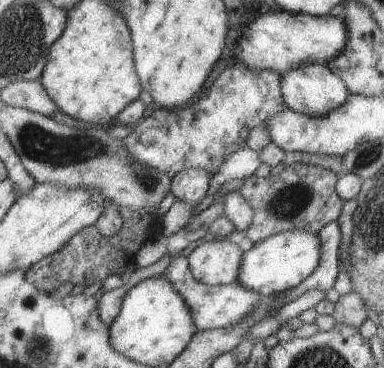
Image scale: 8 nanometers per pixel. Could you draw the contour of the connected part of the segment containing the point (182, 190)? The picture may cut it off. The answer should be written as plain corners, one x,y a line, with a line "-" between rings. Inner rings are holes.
200,167
182,169
171,178
170,193
174,200
186,201
196,206
205,197
210,179
210,173

